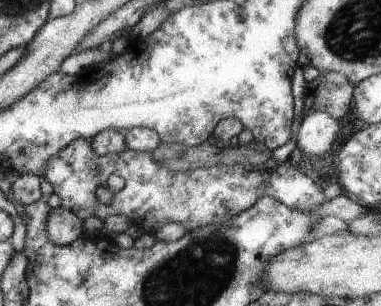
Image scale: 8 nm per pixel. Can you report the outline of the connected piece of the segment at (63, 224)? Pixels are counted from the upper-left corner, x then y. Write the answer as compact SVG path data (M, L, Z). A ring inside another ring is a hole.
M62 206L52 210L49 225L50 241L56 245L68 245L85 234L83 220Z

